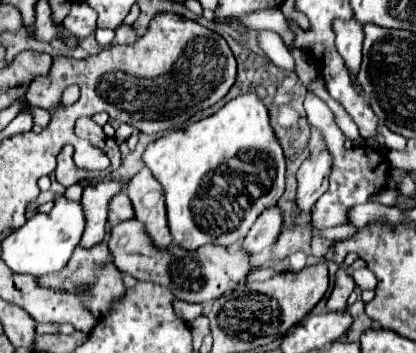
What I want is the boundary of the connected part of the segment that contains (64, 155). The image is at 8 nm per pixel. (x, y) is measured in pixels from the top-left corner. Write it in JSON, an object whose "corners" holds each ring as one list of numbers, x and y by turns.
{"corners":[[62,148,60,154,58,154,58,166,56,166,56,180,68,188,72,184,78,182,78,174,84,176,84,174,92,174,92,172,84,172,80,168,76,168,74,160,72,160,72,154,74,154,74,148]]}

